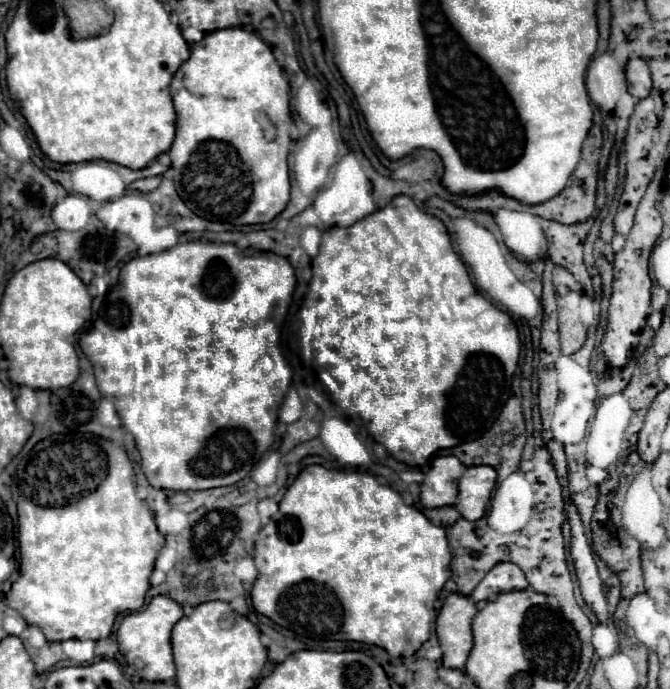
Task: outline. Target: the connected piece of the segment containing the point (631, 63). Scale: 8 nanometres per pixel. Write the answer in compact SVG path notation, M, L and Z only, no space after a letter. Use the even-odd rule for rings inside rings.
M632 56L628 60L626 78L628 78L628 90L630 90L632 96L646 98L650 94L650 90L652 90L652 78L650 78L648 64L642 58Z

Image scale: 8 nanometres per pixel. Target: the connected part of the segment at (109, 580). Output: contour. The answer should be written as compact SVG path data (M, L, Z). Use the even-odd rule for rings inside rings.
M54 434L54 436L48 436L40 442L36 442L28 452L20 454L18 468L16 468L16 474L12 480L12 496L14 496L14 502L18 504L18 528L20 528L18 548L20 548L20 562L24 562L24 570L20 570L20 578L12 584L10 592L5 594L4 602L10 608L18 610L28 624L38 626L50 642L60 642L60 640L70 640L70 638L102 640L110 634L112 624L120 612L128 612L128 610L136 612L144 606L146 592L150 588L148 578L152 574L156 556L164 546L164 536L160 536L156 522L154 522L154 514L150 512L146 502L142 502L136 496L136 486L132 482L132 464L130 464L128 454L122 446L114 444L112 440L100 438L96 434Z

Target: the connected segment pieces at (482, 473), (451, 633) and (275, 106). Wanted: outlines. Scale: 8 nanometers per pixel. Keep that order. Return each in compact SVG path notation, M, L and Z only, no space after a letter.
M470 466L460 478L456 510L466 520L480 520L496 486L496 470L492 466Z
M450 594L444 600L442 610L436 618L436 634L442 648L442 662L446 668L464 670L466 658L472 650L472 618L476 604L462 594Z
M224 28L208 32L192 46L190 58L174 74L172 101L176 108L176 138L170 148L176 192L184 204L198 216L228 224L264 224L274 220L288 204L288 152L290 136L286 132L290 116L290 86L276 64L272 48L256 34L244 28Z

